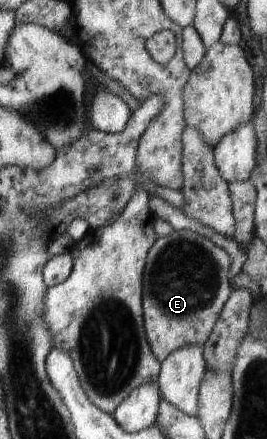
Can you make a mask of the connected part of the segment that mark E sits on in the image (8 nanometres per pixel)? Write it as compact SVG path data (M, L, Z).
M177 230L166 237L158 237L147 254L144 274L142 274L142 307L144 312L144 331L150 350L162 363L174 350L205 344L214 324L228 302L232 288L228 278L232 260L226 250L218 247L210 238L205 238L190 230Z

